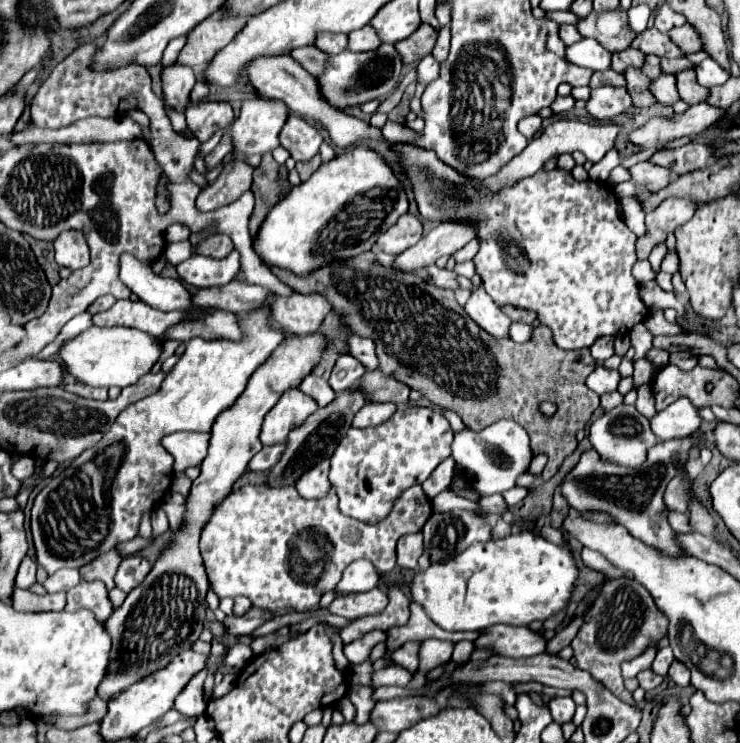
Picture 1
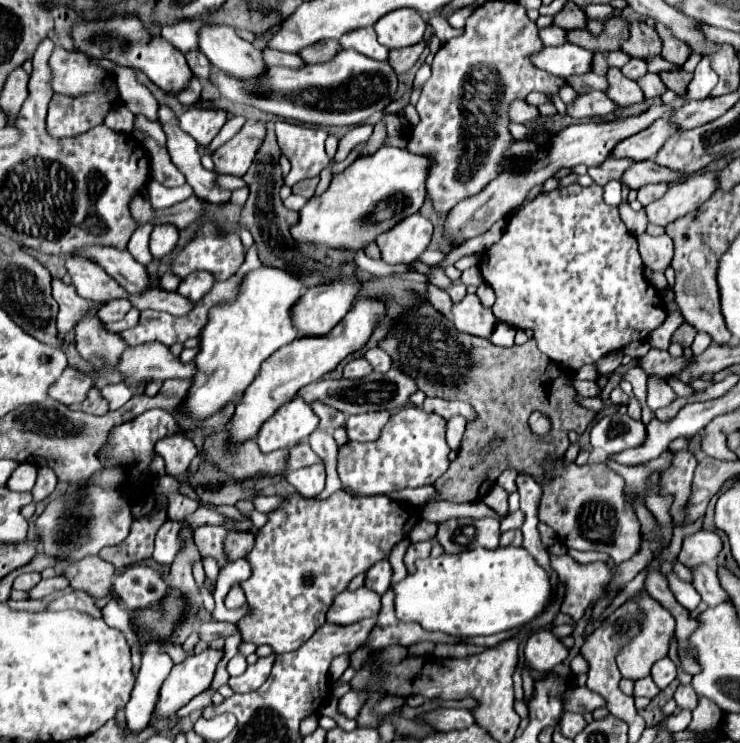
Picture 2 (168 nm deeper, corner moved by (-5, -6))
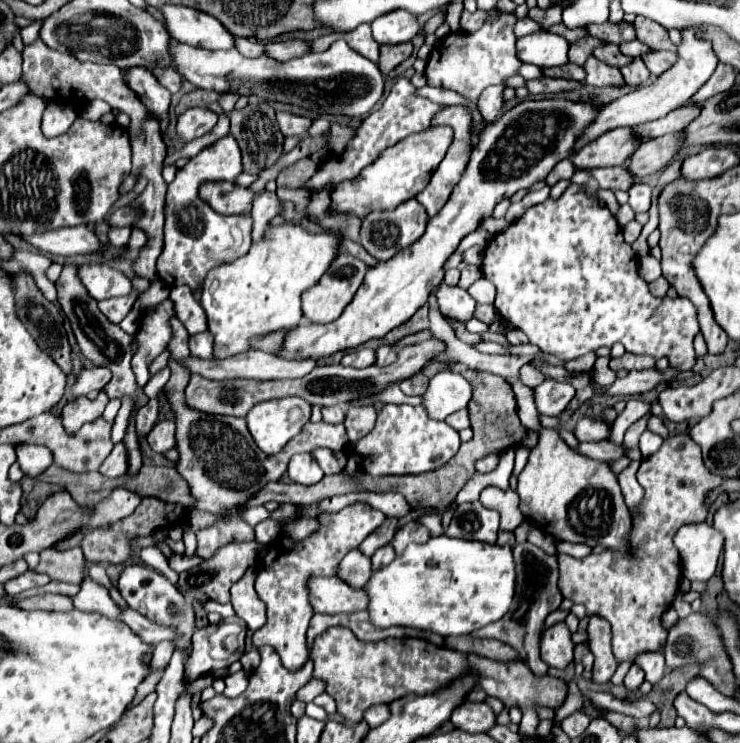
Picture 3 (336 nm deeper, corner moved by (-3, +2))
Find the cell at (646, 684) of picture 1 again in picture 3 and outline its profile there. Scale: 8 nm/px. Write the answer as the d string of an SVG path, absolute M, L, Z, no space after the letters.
M632 664L632 666L630 666L630 670L628 670L628 674L626 674L626 678L624 678L624 686L626 686L626 690L634 692L634 690L638 690L638 688L640 688L640 684L642 684L642 682L644 682L642 668L640 668L640 666L636 666L636 664Z

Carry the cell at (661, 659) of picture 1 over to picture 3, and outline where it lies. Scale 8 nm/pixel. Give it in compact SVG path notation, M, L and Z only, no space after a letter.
M644 652L636 658L636 664L646 672L646 680L650 684L658 684L666 674L662 652Z

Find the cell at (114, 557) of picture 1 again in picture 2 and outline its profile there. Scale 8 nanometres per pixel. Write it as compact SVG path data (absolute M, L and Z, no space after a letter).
M100 556L82 558L80 562L66 562L62 572L74 590L84 590L92 598L104 598L110 594L110 586L116 570Z

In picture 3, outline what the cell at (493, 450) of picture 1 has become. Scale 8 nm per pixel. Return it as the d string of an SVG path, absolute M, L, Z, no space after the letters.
M438 372L424 394L424 406L432 420L446 420L452 412L468 406L472 388L468 380L454 372Z

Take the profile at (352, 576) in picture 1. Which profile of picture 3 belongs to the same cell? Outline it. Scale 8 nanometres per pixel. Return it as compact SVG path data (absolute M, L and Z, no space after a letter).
M388 544L388 546L382 546L378 552L374 552L374 556L370 558L372 560L372 570L380 570L382 566L388 566L392 560L396 558L394 554L394 548Z

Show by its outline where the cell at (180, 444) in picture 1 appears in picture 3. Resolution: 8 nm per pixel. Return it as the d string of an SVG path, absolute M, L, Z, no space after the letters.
M162 420L158 422L152 432L148 434L148 444L154 452L168 452L172 448L176 448L176 424L172 420Z

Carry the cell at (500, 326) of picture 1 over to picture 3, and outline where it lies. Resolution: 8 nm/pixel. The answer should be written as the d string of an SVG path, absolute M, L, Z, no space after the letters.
M442 282L440 290L438 290L438 306L444 316L466 322L466 320L474 318L476 300L464 288L448 286Z

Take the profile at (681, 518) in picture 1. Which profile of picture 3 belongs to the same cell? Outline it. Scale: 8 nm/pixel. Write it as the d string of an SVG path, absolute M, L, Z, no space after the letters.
M686 524L674 536L674 546L682 558L682 574L688 580L706 582L716 574L724 538L722 534L706 524Z

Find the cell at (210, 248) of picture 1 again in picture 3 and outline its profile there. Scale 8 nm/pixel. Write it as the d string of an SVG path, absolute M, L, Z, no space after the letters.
M232 134L220 138L212 146L206 146L198 156L194 156L184 168L178 170L176 180L168 184L166 194L166 224L164 224L164 246L156 262L160 280L168 286L188 284L196 296L198 286L204 282L206 274L214 266L222 266L230 260L244 256L250 250L250 230L252 220L246 216L222 216L214 212L198 196L198 186L206 180L228 180L242 172L242 156L236 138Z

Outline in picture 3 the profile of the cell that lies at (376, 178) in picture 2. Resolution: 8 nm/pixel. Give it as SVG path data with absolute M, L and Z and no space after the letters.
M448 126L428 128L400 140L398 144L382 150L382 154L370 166L366 166L356 178L340 182L332 190L330 210L338 214L354 214L362 220L366 218L366 214L374 210L398 208L398 204L416 198L416 194L422 192L422 188L426 188L426 182L430 182L430 176L442 162L450 144L452 144L452 132Z

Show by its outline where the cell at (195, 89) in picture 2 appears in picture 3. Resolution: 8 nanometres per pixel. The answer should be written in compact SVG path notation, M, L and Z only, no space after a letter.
M154 68L154 76L158 82L168 88L172 94L176 94L182 88L182 76L174 68Z

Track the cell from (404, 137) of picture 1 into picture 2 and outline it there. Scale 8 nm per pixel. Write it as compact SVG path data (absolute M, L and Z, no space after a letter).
M278 120L276 122L276 136L278 136L278 146L282 150L282 154L290 160L292 164L292 170L288 172L288 176L284 176L284 184L286 186L294 186L298 180L302 178L312 178L312 176L320 176L320 172L328 166L332 166L332 176L341 173L350 164L358 158L358 155L366 143L358 145L349 156L341 163L334 164L328 154L324 152L324 140L328 136L328 132L324 128L304 128L304 126L298 126L298 124L290 124L290 122L282 122Z

